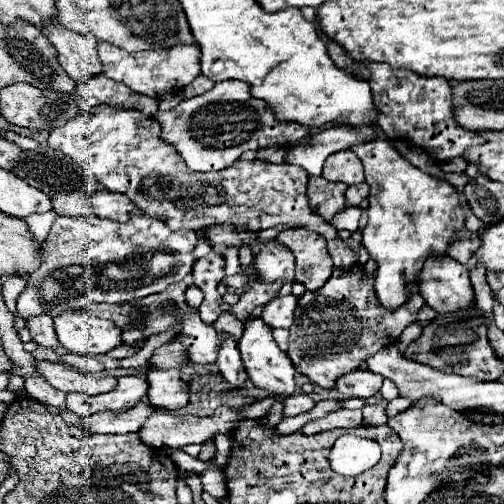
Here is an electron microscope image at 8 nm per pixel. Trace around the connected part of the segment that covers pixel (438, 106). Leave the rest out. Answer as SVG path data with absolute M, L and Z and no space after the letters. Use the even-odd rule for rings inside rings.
M367 64L367 66L371 66L369 84L371 84L371 92L373 92L373 102L377 108L375 120L391 140L409 140L409 142L417 144L419 148L423 148L437 162L457 158L467 148L483 144L483 138L477 132L467 132L465 128L459 128L459 124L455 124L455 118L451 116L451 86L447 80L421 78L407 70L395 70L389 64Z

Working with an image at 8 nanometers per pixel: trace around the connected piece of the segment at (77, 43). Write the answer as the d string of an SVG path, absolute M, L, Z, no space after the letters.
M59 22L47 24L43 34L57 48L59 64L75 82L87 82L103 72L93 36L61 28Z

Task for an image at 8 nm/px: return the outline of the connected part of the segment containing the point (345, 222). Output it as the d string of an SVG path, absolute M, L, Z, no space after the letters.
M355 206L355 208L345 208L341 210L337 216L331 218L331 224L337 228L337 230L349 230L349 232L355 232L357 230L357 224L359 224L359 218L361 218L361 210Z

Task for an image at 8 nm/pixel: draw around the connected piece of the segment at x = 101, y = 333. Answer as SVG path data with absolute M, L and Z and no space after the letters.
M69 310L59 316L55 316L55 332L59 336L59 342L63 348L75 354L87 354L87 356L101 356L109 350L121 346L121 328L111 324L111 320L101 320L93 316L89 310Z

